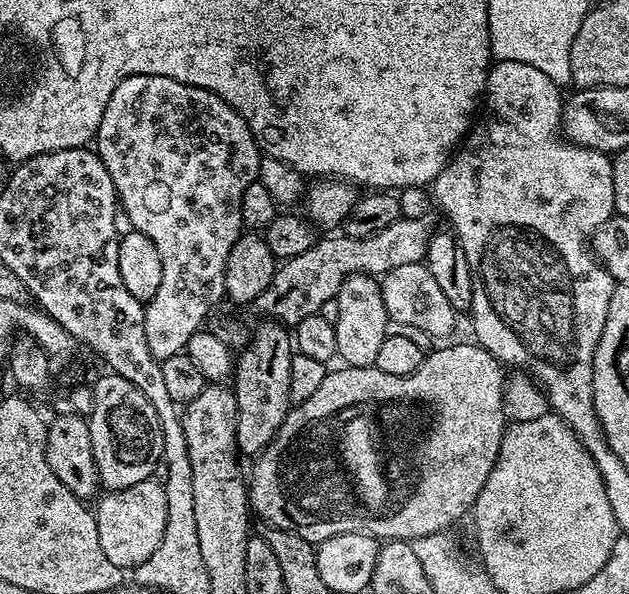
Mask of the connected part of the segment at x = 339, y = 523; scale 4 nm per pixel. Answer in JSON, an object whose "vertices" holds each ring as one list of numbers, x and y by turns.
{"vertices":[[474,342,455,344,452,348,439,348,428,351,423,357,421,366,413,370,413,374,385,374,385,370,377,367,349,368,328,371,325,382,305,402,294,405,281,422,277,434,266,448,254,457,249,479,249,508,256,517,264,520,264,525,280,528,283,532,292,532,312,542,328,540,337,534,360,532,373,536,380,541,405,540,412,541,425,534,447,532,450,524,455,524,463,515,470,513,477,502,477,494,485,486,485,478,489,478,489,470,497,460,501,450,503,433,509,427,509,419,503,408,503,391,505,385,504,365,493,354]]}

